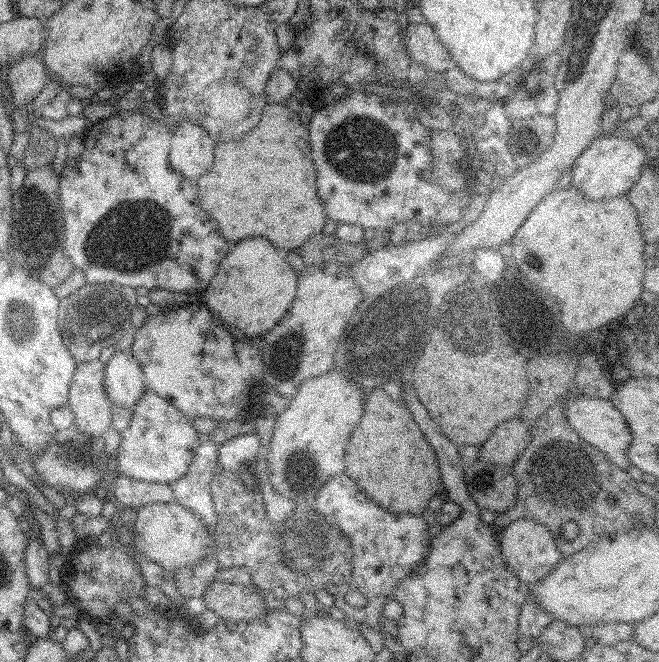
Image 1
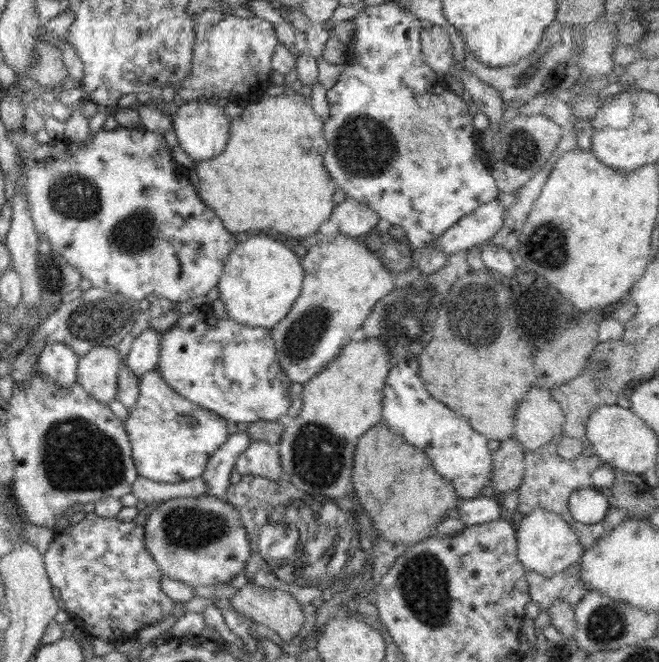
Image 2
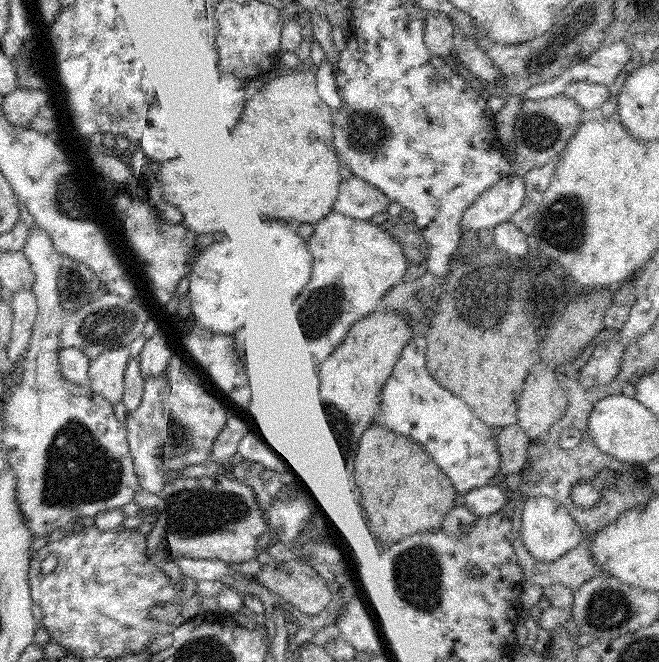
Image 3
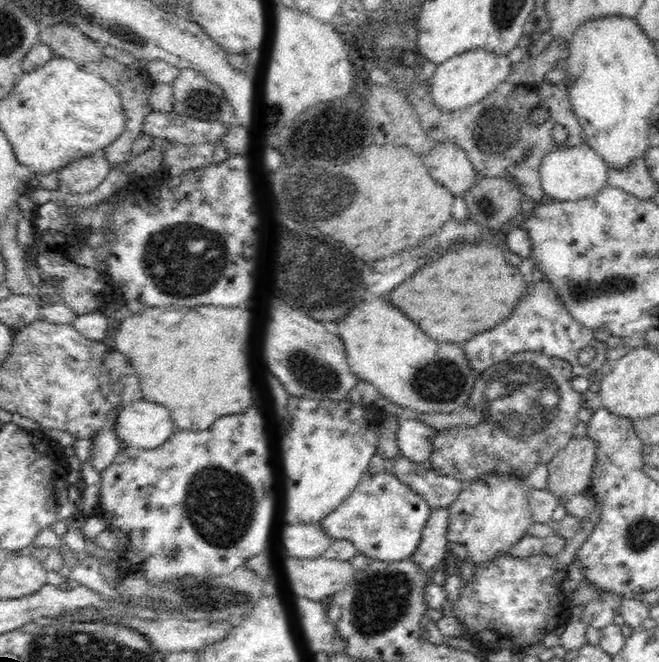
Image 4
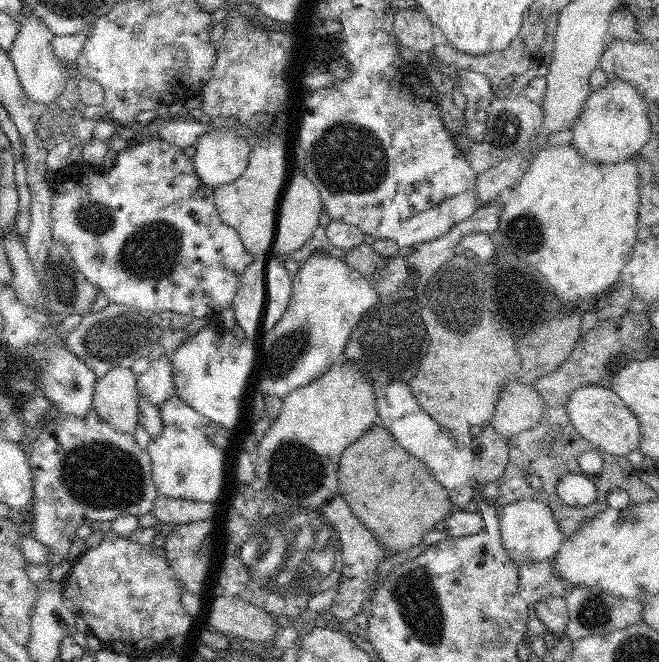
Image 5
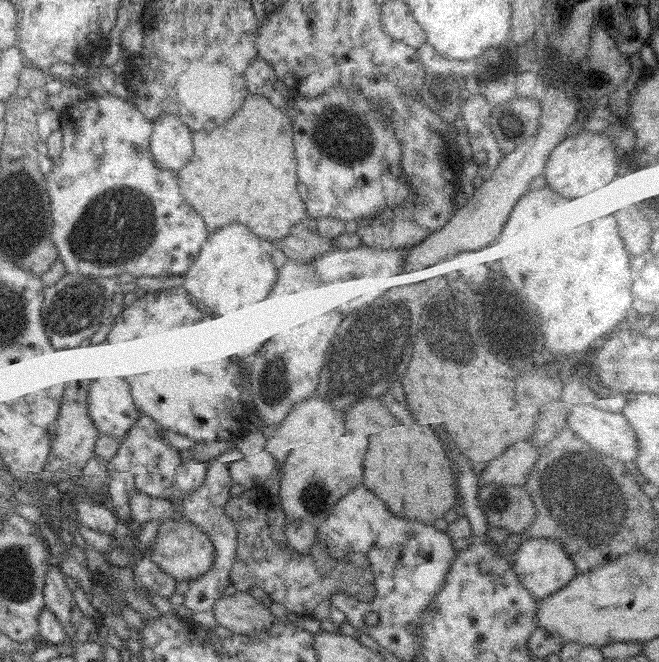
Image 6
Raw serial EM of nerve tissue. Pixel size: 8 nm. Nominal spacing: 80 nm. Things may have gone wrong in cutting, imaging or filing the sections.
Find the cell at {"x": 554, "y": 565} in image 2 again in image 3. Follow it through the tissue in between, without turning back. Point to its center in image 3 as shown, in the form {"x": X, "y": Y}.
{"x": 548, "y": 532}

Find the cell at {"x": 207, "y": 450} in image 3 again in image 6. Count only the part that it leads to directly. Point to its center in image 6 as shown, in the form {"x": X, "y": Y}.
{"x": 145, "y": 466}

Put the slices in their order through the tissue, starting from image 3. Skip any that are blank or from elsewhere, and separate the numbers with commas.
3, 2, 5, 4, 1, 6

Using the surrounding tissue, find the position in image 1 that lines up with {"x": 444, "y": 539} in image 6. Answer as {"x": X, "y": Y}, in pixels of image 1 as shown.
{"x": 425, "y": 524}

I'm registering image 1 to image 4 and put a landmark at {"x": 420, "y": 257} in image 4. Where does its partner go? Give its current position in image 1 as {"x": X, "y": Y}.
{"x": 425, "y": 422}

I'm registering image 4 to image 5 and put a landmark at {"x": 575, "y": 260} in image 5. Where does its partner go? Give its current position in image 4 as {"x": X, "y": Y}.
{"x": 303, "y": 68}

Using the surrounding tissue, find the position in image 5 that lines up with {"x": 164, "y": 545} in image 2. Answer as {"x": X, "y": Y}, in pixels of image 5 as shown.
{"x": 192, "y": 564}

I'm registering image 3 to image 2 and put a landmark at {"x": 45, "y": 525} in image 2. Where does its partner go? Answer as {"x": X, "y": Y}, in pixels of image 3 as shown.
{"x": 34, "y": 541}

